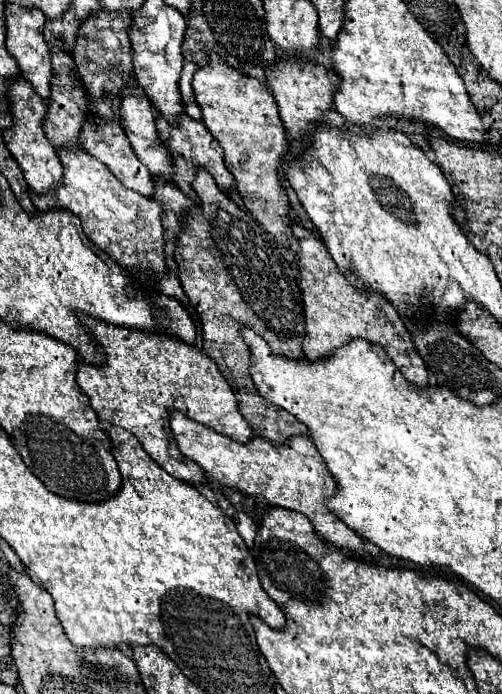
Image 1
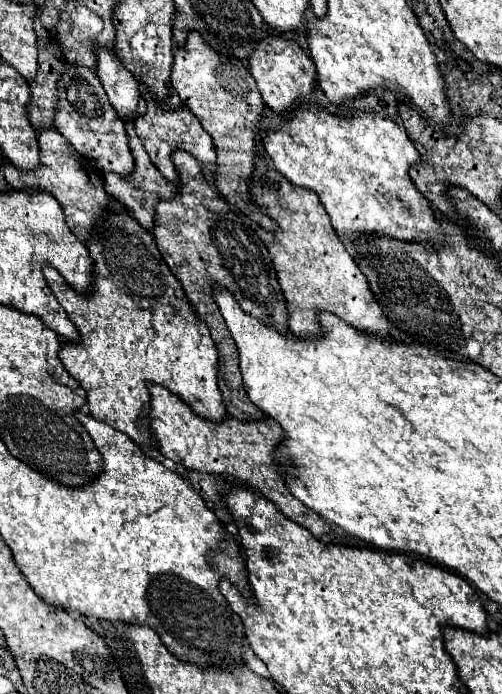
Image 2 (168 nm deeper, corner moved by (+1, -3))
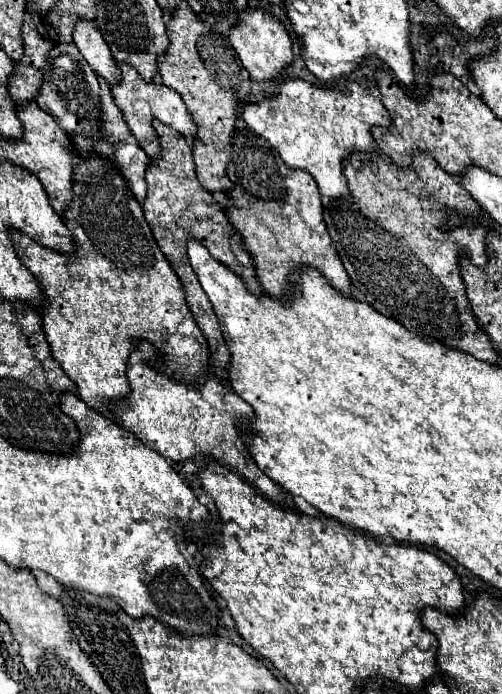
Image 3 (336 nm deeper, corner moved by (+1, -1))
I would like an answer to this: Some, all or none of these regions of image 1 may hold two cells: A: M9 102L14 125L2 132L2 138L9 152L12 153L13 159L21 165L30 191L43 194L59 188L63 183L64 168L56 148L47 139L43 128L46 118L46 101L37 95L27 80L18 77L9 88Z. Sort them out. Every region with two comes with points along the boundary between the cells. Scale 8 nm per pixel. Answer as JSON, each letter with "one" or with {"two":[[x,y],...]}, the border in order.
{"A":"one"}

